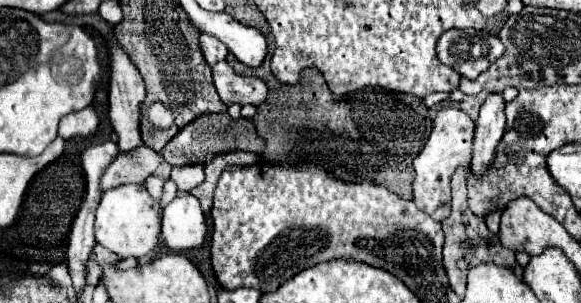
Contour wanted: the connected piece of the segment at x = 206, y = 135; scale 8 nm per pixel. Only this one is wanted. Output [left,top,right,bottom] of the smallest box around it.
[161,113,263,167]

